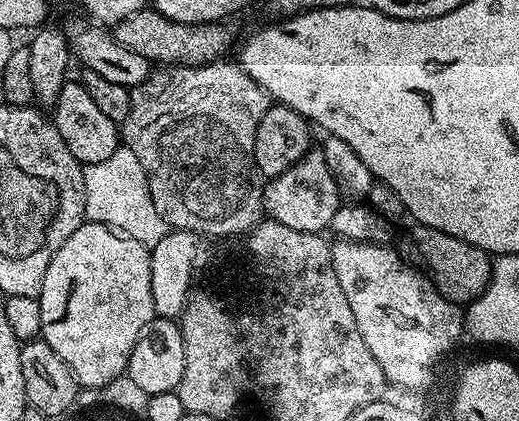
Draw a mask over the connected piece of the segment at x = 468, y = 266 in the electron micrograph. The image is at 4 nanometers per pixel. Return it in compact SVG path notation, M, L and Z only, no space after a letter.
M422 224L411 226L402 237L398 251L413 268L418 268L448 301L471 304L485 290L492 278L492 259L484 249L476 248L457 236Z

